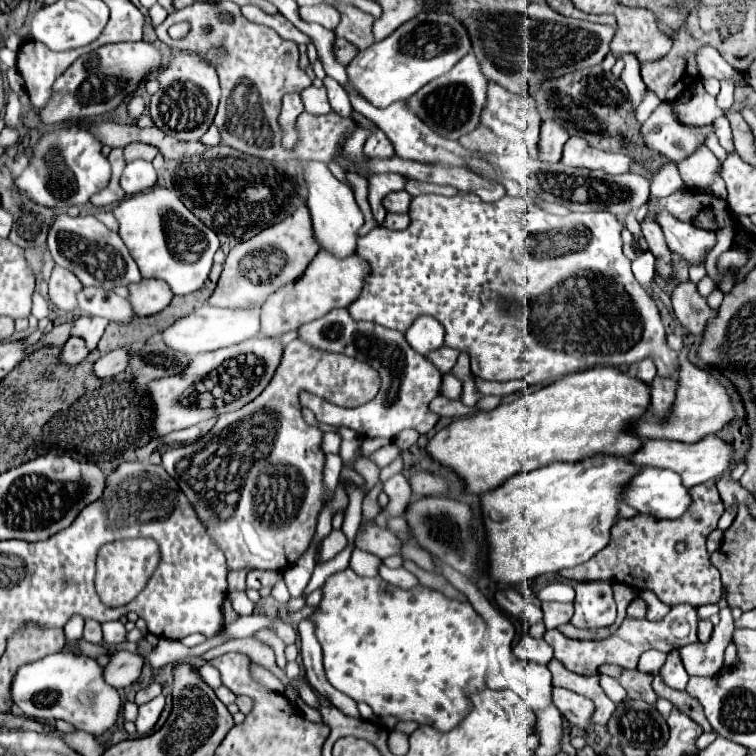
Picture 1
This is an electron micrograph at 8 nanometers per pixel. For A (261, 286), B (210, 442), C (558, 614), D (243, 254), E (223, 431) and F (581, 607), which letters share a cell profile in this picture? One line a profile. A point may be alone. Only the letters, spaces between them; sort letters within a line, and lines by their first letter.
A D
B E
C
F

